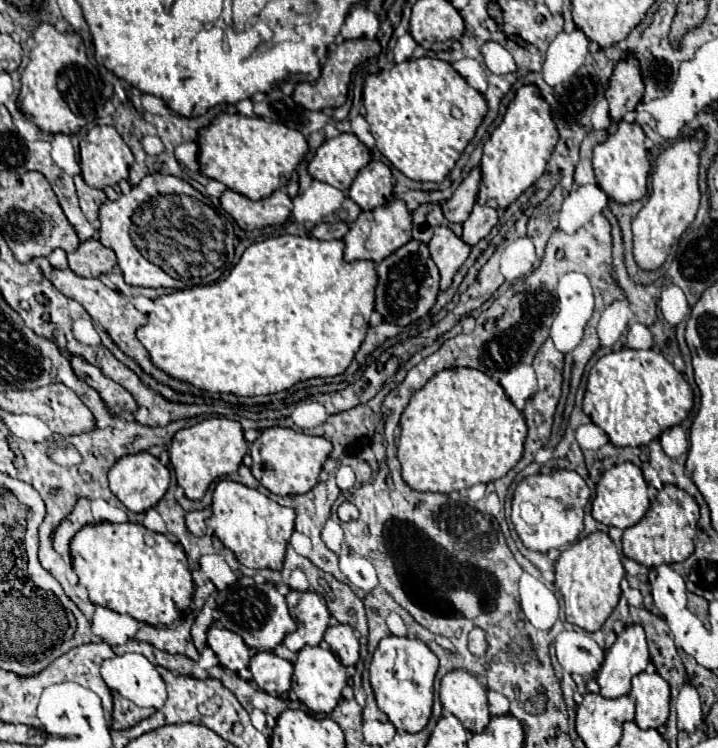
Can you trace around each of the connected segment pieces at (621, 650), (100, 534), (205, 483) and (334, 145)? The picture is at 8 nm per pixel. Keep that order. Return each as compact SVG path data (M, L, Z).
M640 624L626 626L616 642L606 650L604 664L596 682L600 684L600 694L604 698L618 698L630 692L630 680L634 674L642 672L650 662L648 642L644 628Z
M86 524L72 538L70 554L78 584L88 590L90 602L96 606L130 614L132 618L152 626L172 624L190 608L194 582L184 548L170 542L164 534L148 532L142 524Z
M208 418L176 432L168 452L170 464L176 472L176 480L184 488L184 494L190 500L200 500L208 490L210 482L238 470L244 454L248 452L248 442L244 438L240 422L230 418Z
M340 134L324 140L314 152L308 174L342 192L348 192L356 174L370 162L368 148L354 134Z

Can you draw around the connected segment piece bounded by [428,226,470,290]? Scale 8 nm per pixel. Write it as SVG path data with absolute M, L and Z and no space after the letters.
M448 226L436 228L430 244L428 244L436 266L440 268L440 290L446 290L452 284L456 270L464 264L470 254L470 246L462 242Z

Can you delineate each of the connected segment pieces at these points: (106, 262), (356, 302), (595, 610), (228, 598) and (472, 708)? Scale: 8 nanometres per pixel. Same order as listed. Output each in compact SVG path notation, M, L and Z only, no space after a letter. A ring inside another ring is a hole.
M86 240L78 246L76 252L68 254L70 270L86 278L92 278L92 276L96 278L112 272L116 262L118 262L116 254L104 244L100 244L98 240Z
M276 236L276 238L266 238L262 242L256 242L248 246L240 258L240 262L232 268L226 280L210 284L210 286L196 286L188 290L176 290L172 294L160 296L154 300L156 310L148 314L148 322L136 332L138 340L144 344L144 348L150 352L152 362L164 370L166 374L190 382L192 386L198 386L208 392L230 392L236 396L258 396L258 394L274 394L280 390L290 388L296 382L318 378L318 376L338 376L342 374L350 362L354 360L354 354L358 352L360 344L364 342L364 336L368 330L358 330L352 326L352 320L356 314L364 318L368 324L374 306L376 306L376 262L372 260L356 260L356 262L346 262L344 260L344 242L342 240L318 240L314 236Z
M592 532L586 538L580 538L566 550L562 550L556 560L556 580L554 586L564 598L564 614L570 624L576 624L588 632L596 632L620 598L620 582L626 576L622 566L620 550L614 546L606 532Z
M250 576L238 578L234 584L230 584L226 590L218 592L216 596L216 606L218 606L218 622L242 636L242 640L258 650L274 650L274 646L282 644L284 636L296 630L296 622L288 614L286 608L286 598L276 590L274 584L258 584Z
M452 670L442 678L440 700L470 732L482 732L490 722L486 688L466 670Z

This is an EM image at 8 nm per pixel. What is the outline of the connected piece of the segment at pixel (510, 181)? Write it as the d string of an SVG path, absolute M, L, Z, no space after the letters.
M524 84L506 108L500 126L490 134L482 154L482 182L480 204L494 208L508 208L526 188L530 188L546 170L546 162L558 142L556 122L552 120L552 108L540 96L538 86Z

